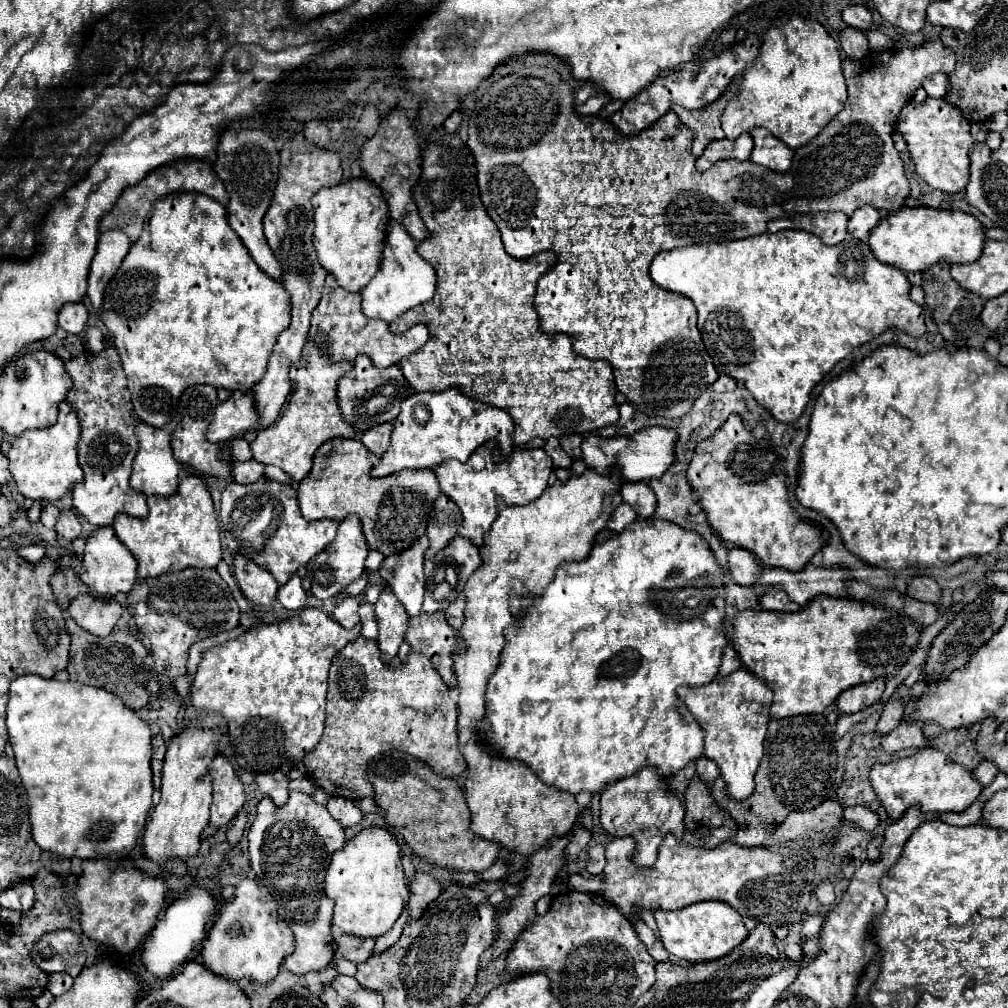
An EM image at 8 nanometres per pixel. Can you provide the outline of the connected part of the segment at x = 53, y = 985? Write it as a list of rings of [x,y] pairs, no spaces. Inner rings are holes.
[[[56,972],[50,974],[50,982],[48,982],[48,990],[52,992],[52,996],[62,996],[64,992],[68,992],[72,986],[72,976],[68,976],[68,972]]]

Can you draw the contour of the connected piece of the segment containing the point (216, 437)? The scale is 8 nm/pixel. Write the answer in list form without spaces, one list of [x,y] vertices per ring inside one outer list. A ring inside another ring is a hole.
[[[236,390],[236,392],[232,392],[232,396],[226,402],[222,402],[216,408],[214,420],[212,420],[206,436],[212,442],[232,440],[234,436],[254,428],[258,424],[258,420],[260,420],[260,414],[256,408],[254,394]]]

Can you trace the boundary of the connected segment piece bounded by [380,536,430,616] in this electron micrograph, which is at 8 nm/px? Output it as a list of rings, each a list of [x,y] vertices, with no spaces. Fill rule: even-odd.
[[[422,536],[412,548],[384,558],[380,576],[390,584],[398,602],[406,608],[408,616],[418,616],[424,596],[424,552],[428,536]]]

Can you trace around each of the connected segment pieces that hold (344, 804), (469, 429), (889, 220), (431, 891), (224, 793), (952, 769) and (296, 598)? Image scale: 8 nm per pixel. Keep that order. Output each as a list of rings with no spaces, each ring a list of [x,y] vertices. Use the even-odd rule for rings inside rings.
[[[330,798],[326,808],[344,826],[356,826],[356,824],[360,824],[360,820],[364,816],[360,812],[360,808],[354,804],[354,800],[348,800],[348,798]]]
[[[460,388],[412,394],[402,404],[400,416],[394,424],[390,448],[382,456],[380,464],[372,468],[372,476],[382,478],[404,468],[436,468],[448,458],[464,462],[478,446],[488,440],[498,440],[502,456],[508,456],[508,452],[512,452],[512,432],[514,424],[508,412],[474,400]]]
[[[904,206],[882,218],[868,242],[880,262],[892,264],[902,272],[922,272],[936,262],[976,262],[986,242],[986,230],[972,214],[960,210]]]
[[[414,876],[410,882],[410,900],[408,900],[408,910],[410,916],[422,916],[426,906],[436,900],[442,894],[442,884],[434,876]]]
[[[220,754],[214,758],[210,766],[212,774],[212,806],[210,806],[210,824],[220,828],[226,826],[234,820],[238,810],[242,808],[246,796],[244,796],[244,786],[232,768],[232,764]]]
[[[936,748],[920,750],[914,756],[892,760],[890,764],[874,764],[870,782],[892,820],[900,820],[912,804],[920,804],[924,812],[962,812],[982,792],[980,782],[974,780],[974,774],[968,768],[948,760],[948,756]]]
[[[294,574],[292,580],[288,580],[284,586],[280,586],[278,600],[284,608],[290,608],[290,610],[306,606],[306,590],[302,588],[302,580],[298,574]]]

